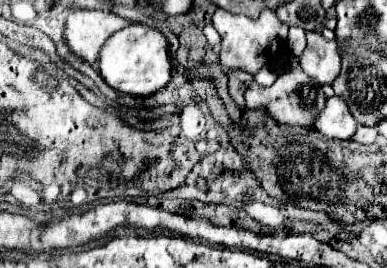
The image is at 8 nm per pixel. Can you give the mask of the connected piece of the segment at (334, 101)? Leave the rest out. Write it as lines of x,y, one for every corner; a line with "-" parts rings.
337,95
327,99
325,109
319,113
315,121
315,129
323,133
327,139
335,141
351,141
357,129
357,123
343,99

